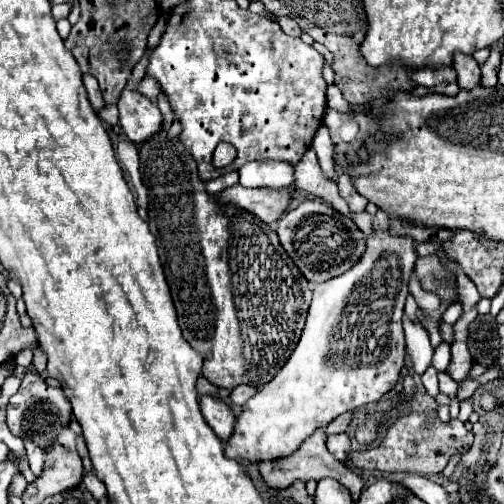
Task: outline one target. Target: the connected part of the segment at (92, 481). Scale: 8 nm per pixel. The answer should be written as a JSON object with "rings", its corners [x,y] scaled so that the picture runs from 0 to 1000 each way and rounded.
{"rings":[[[171,938],[171,942],[167,942],[167,962],[171,962],[171,970],[175,970],[190,990],[210,986],[210,966],[202,962],[202,954],[198,954],[187,938]]]}

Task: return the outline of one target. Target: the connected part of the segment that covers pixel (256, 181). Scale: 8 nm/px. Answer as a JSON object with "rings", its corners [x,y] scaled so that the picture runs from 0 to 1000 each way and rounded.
{"rings":[[[496,319],[472,343],[484,371],[560,375],[583,363],[583,327],[567,319]]]}

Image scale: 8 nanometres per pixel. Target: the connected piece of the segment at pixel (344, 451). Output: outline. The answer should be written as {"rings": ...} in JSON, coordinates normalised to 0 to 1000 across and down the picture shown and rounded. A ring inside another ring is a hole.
{"rings":[[[687,859],[655,863],[651,867],[651,887],[655,887],[655,899],[663,907],[671,907],[675,915],[687,915],[690,899],[694,899],[694,867]]]}

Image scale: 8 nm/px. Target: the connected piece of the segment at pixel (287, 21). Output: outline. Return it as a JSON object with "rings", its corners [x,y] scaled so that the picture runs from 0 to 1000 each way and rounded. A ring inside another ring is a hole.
{"rings":[[[544,32],[542,42],[550,42],[550,46],[556,50],[560,60],[579,73],[595,73],[601,65],[599,58],[595,58],[595,52],[591,46],[579,38],[577,34],[563,32],[563,34],[548,34]]]}

